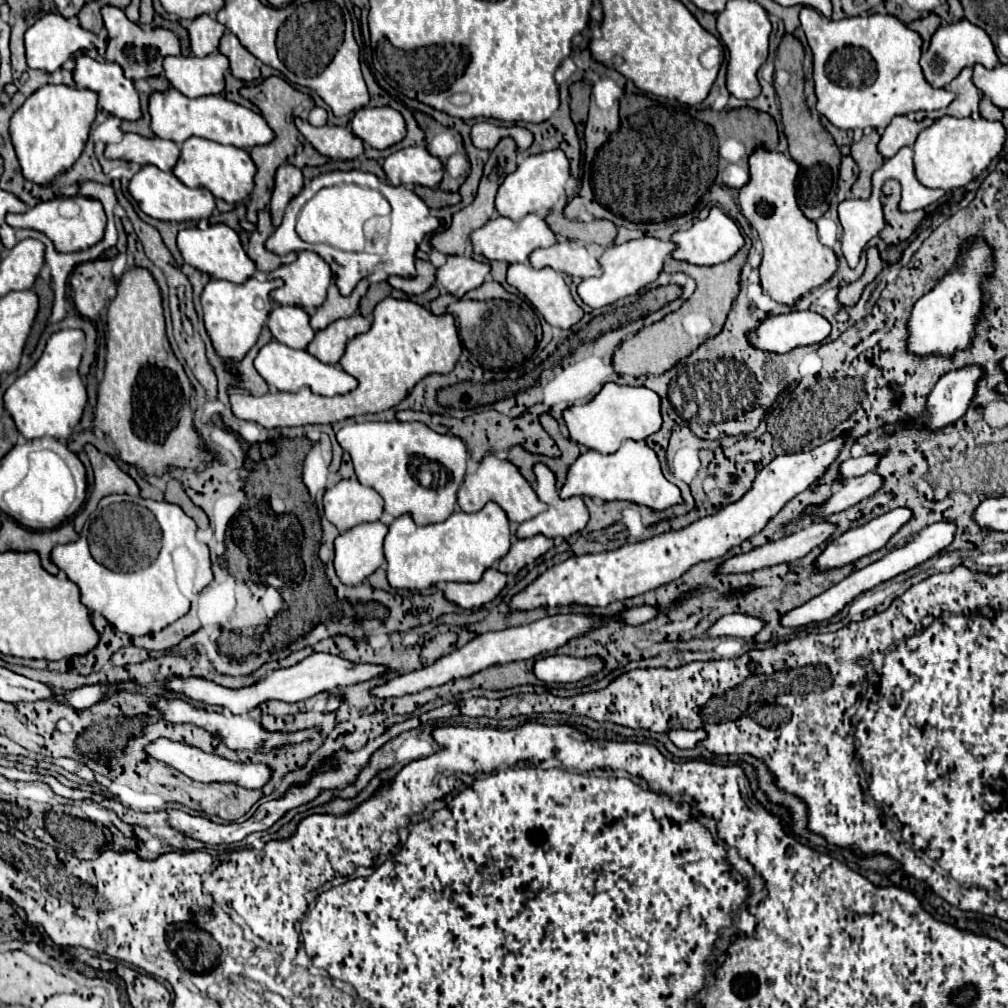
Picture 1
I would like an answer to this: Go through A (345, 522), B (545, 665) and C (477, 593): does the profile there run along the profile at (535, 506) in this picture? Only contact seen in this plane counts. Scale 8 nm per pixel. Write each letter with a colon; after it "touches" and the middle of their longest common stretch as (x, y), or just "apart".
A: apart
B: apart
C: apart

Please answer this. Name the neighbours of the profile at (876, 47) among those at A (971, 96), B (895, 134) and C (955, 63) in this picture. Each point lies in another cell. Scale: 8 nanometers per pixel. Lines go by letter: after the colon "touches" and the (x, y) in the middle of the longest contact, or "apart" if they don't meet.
A: touches (948, 104)
B: touches (893, 117)
C: touches (925, 77)

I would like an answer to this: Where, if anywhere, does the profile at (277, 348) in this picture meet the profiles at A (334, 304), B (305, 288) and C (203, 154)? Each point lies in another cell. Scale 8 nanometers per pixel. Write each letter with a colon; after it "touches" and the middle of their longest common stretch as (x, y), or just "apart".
A: apart
B: apart
C: apart

